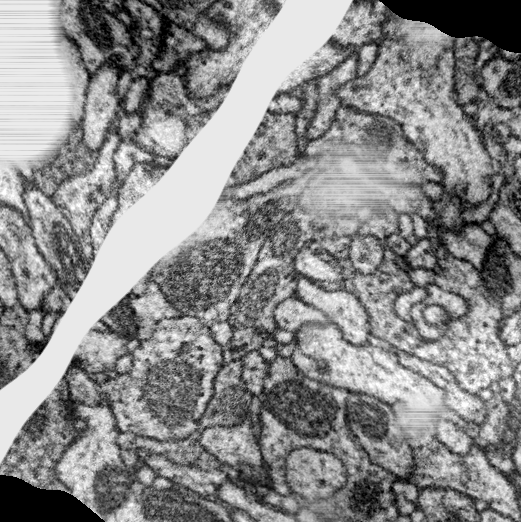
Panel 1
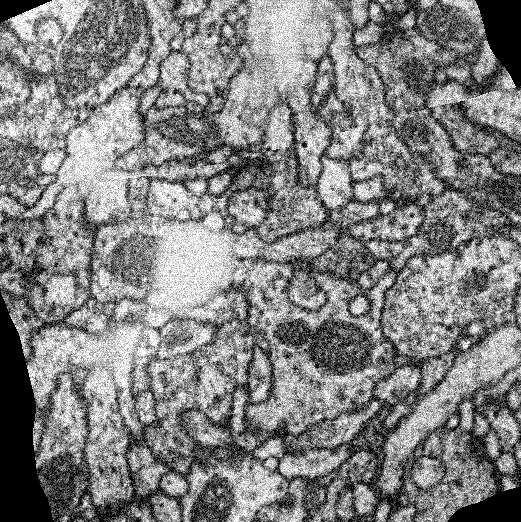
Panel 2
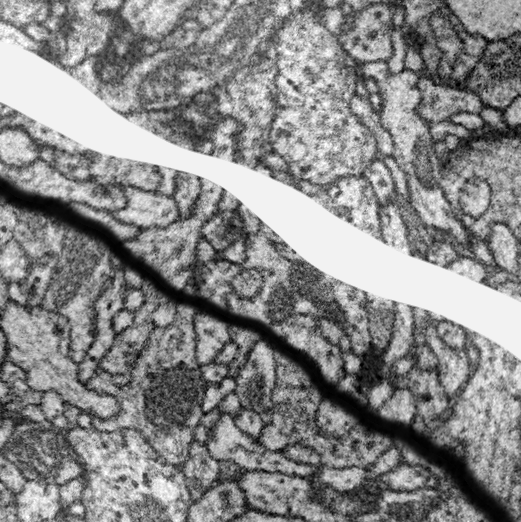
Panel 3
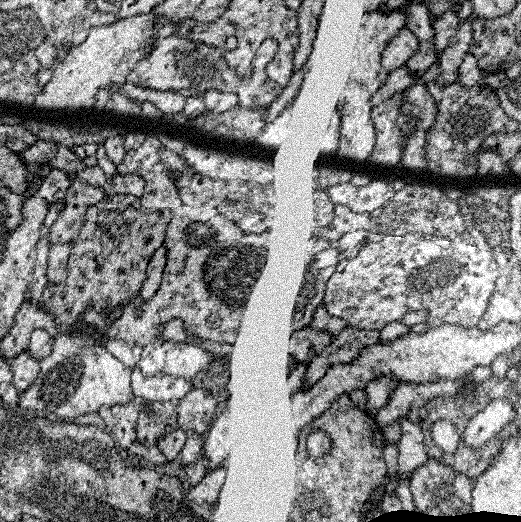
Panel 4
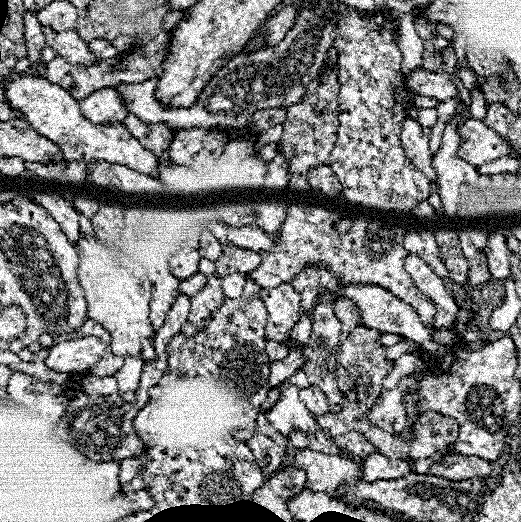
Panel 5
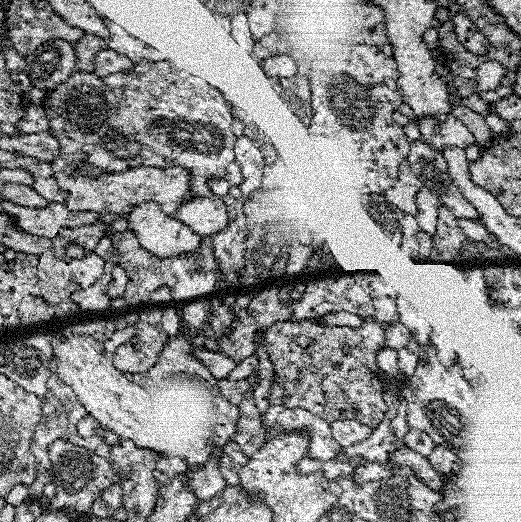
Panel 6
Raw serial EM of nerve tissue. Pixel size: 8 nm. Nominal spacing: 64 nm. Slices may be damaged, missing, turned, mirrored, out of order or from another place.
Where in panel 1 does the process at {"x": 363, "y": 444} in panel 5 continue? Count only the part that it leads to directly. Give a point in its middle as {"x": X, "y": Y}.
{"x": 178, "y": 41}

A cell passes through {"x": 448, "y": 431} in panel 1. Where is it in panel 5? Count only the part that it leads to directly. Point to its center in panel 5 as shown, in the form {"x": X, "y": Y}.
{"x": 102, "y": 105}

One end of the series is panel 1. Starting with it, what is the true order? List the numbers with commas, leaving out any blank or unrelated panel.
1, 6, 4, 2, 3, 5

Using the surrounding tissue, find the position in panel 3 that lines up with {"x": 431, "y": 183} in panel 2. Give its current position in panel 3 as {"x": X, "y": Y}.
{"x": 205, "y": 94}

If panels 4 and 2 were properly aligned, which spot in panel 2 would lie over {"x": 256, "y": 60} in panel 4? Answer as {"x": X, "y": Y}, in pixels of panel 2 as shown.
{"x": 233, "y": 104}

